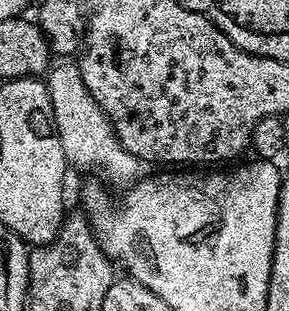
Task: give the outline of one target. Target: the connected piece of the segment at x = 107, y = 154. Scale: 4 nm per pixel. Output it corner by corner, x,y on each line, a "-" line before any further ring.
71,59
60,61
63,61
60,65
55,63
50,66
45,80
55,116
55,127
63,139
68,166
92,169
93,172
100,173
95,175
104,182
112,181
115,185
123,185
122,187
130,186
140,176
139,158
121,147
111,120
105,115
105,111
101,111
101,107
97,107
93,95
89,95
89,87
85,87
85,81
81,79
78,64

